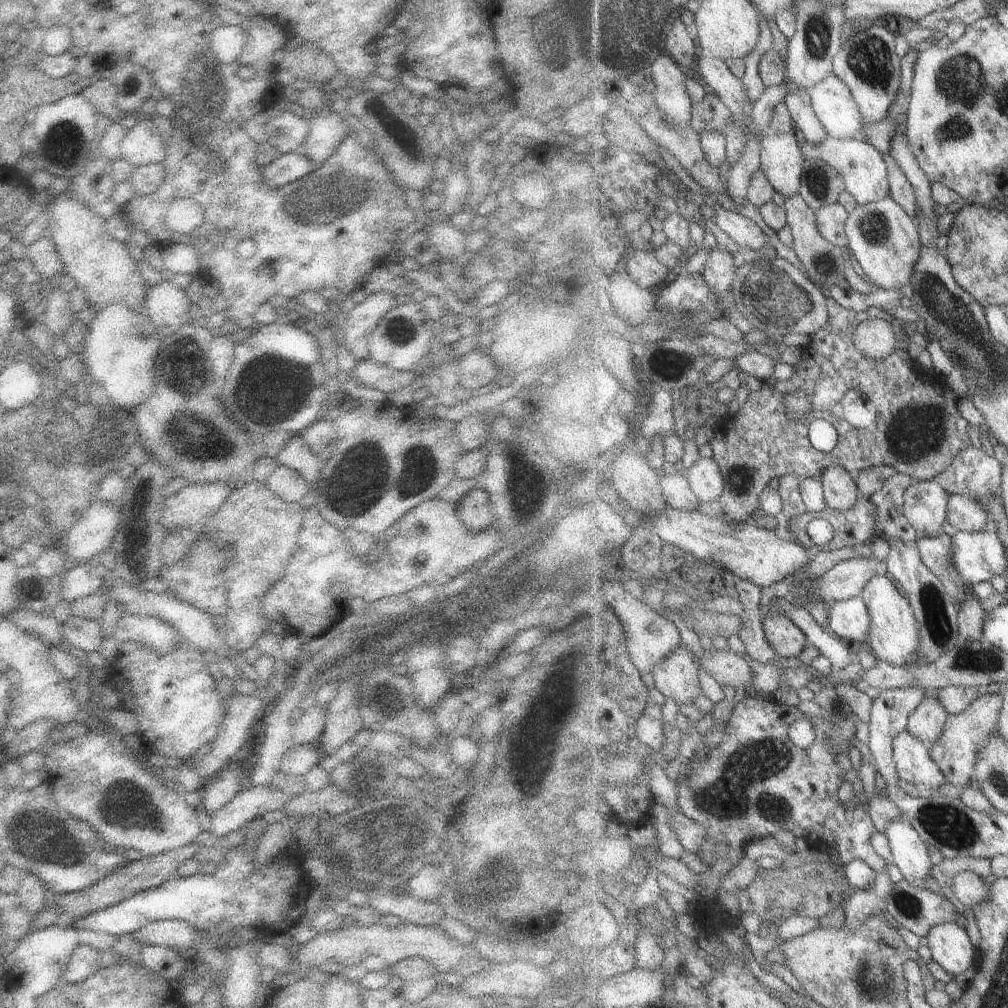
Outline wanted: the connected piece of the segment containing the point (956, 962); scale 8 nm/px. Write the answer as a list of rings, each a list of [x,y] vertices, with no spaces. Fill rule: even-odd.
[[[960,923],[936,925],[927,940],[933,950],[933,960],[954,976],[968,972],[981,958],[980,949],[972,944],[967,926]]]

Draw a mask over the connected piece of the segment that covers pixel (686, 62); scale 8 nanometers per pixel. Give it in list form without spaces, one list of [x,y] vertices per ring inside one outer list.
[[[680,18],[674,22],[672,30],[668,32],[665,45],[682,67],[691,69],[694,66],[698,41],[690,35],[688,26]]]

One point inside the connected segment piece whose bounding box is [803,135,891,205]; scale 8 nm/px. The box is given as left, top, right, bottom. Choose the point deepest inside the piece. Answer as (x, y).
(865, 168)

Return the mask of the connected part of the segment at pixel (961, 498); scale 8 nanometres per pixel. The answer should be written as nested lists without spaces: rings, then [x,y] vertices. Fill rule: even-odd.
[[[953,493],[949,502],[949,522],[957,531],[984,531],[990,520],[992,517],[982,500],[962,493]]]

